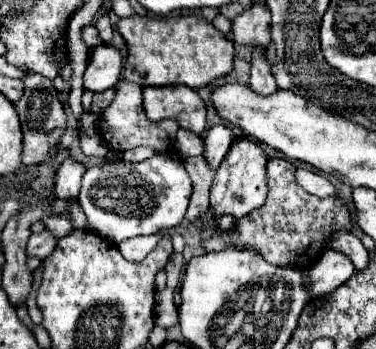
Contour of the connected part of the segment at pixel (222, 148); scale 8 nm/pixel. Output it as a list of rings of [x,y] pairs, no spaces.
[[[216,125],[216,127],[206,131],[202,155],[206,157],[206,163],[210,165],[210,169],[214,169],[214,171],[218,169],[220,161],[228,153],[232,141],[234,141],[234,133],[226,125]]]

